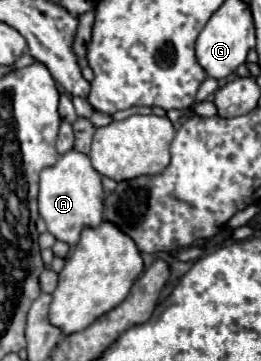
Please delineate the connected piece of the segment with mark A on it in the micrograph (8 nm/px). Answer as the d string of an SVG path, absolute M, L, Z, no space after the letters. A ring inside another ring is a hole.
M67 152L63 154L55 166L45 168L41 172L41 188L39 188L39 214L47 224L47 230L61 242L75 246L81 236L81 228L85 224L99 226L103 222L103 186L101 174L91 166L87 154Z

